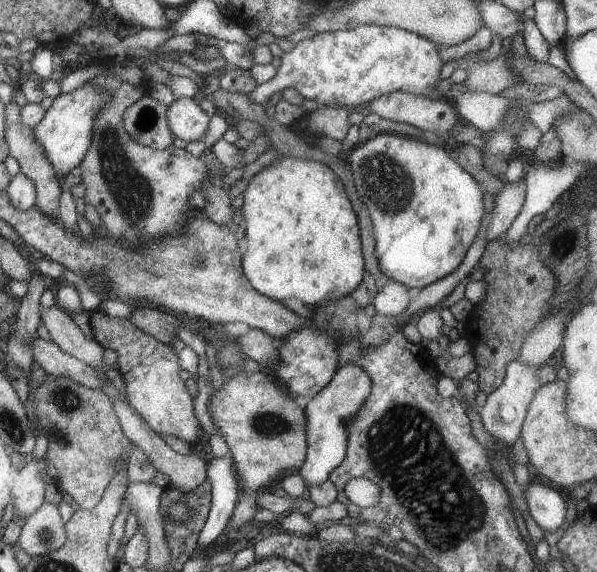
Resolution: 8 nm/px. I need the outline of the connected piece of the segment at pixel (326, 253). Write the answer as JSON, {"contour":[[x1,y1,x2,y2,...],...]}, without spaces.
{"contour":[[280,154,250,179,247,189,242,193,242,210,246,220,244,236,247,240,243,269,261,294,281,302,285,298,297,298,311,308,351,295,365,274,357,226,359,222,353,204,347,198,345,186,328,165]]}

